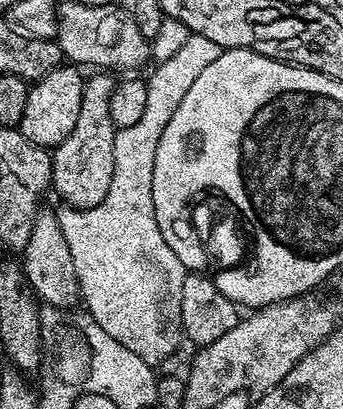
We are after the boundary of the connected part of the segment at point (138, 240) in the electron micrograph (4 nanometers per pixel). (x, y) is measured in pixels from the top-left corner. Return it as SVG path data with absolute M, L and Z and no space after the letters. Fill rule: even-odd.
M191 35L184 47L172 55L167 61L157 62L153 67L154 74L145 78L148 87L148 107L144 107L144 116L136 123L132 123L132 127L127 129L119 129L114 135L114 174L112 175L112 187L108 187L108 195L104 195L104 199L100 203L96 203L96 207L88 207L87 209L72 209L62 207L57 210L58 222L60 223L60 231L64 231L64 239L68 239L68 251L72 251L72 263L76 263L76 279L78 280L78 292L80 294L81 304L84 306L85 312L89 313L91 319L100 327L104 327L104 331L108 331L108 335L112 339L116 339L116 343L124 343L124 347L128 347L128 351L136 351L136 355L140 355L140 359L144 359L144 363L155 367L161 366L161 361L166 361L174 353L174 348L178 345L179 334L169 329L162 320L166 316L173 318L178 311L177 293L182 290L182 284L187 275L187 270L180 263L180 259L172 251L168 237L165 237L163 226L156 223L156 211L152 203L152 173L156 163L157 148L160 147L161 136L168 127L168 121L172 119L172 115L176 115L176 107L180 107L180 101L184 99L184 95L188 95L188 87L193 77L200 75L200 71L205 71L209 65L216 59L220 59L223 50L216 43L212 43L212 39L204 39L200 35Z

